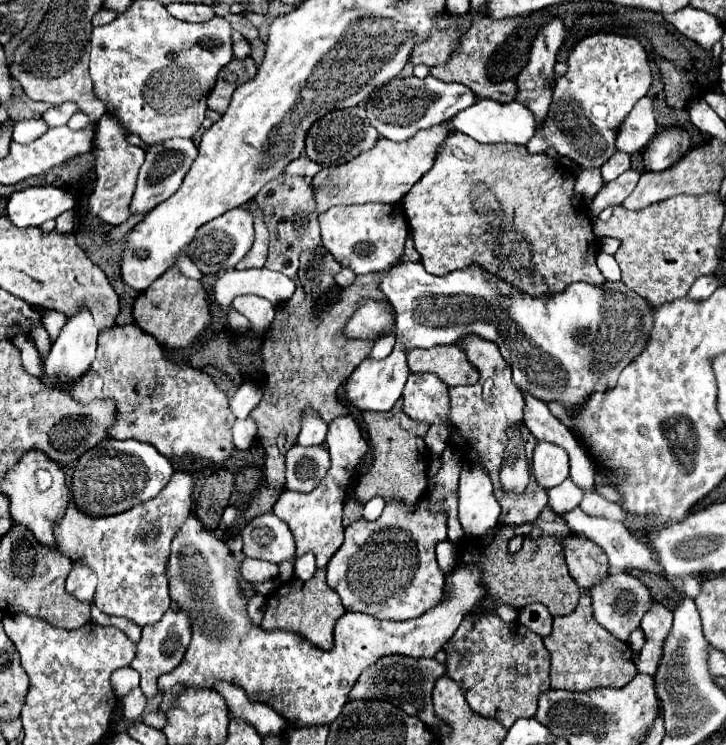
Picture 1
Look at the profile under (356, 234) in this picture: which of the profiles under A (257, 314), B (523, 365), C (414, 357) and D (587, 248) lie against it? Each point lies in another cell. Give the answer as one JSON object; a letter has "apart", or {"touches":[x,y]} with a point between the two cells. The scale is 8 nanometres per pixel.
{"A":"apart","B":{"touches":[392,265]},"C":"apart","D":{"touches":[403,209]}}

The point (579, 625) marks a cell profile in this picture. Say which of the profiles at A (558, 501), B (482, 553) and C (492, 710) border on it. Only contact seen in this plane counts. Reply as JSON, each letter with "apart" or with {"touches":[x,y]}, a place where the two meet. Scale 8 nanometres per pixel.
{"A":"apart","B":{"touches":[573,611]},"C":{"touches":[550,661]}}

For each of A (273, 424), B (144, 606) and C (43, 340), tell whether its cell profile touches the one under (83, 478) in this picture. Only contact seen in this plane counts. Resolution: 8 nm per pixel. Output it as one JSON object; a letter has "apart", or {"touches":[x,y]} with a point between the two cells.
{"A":"apart","B":{"touches":[124,510]},"C":"apart"}

